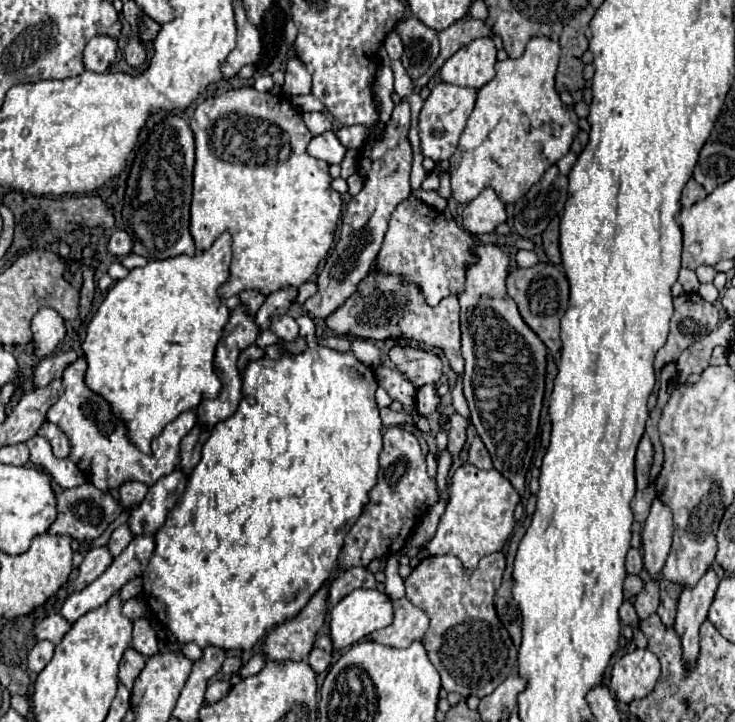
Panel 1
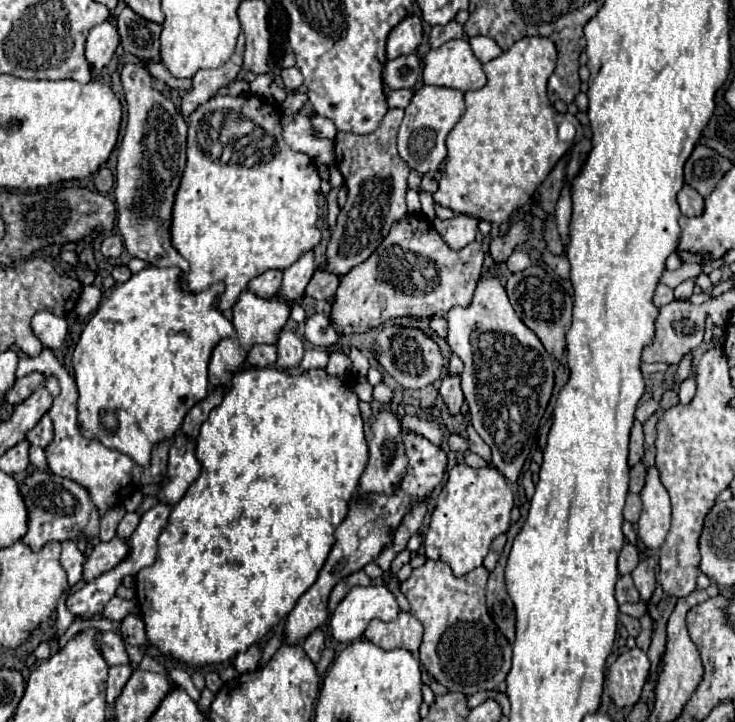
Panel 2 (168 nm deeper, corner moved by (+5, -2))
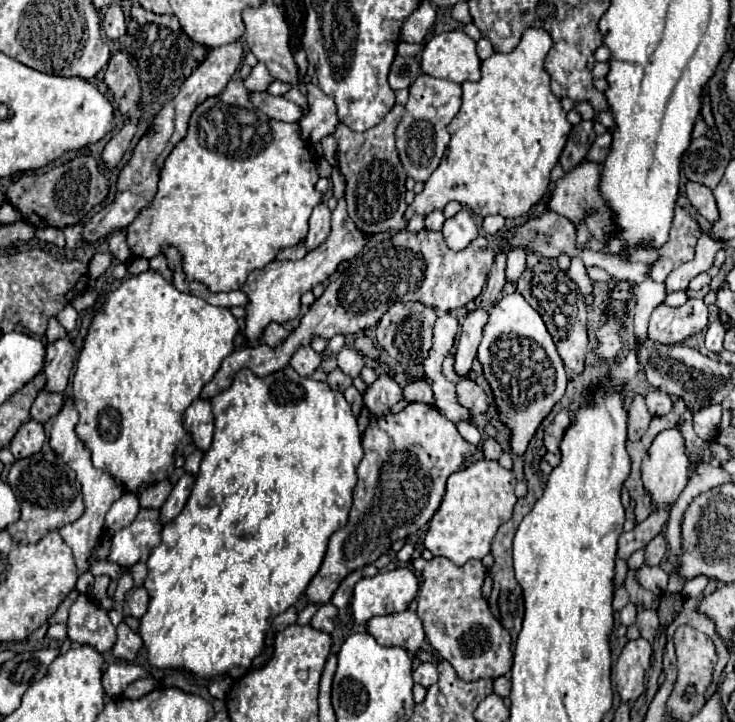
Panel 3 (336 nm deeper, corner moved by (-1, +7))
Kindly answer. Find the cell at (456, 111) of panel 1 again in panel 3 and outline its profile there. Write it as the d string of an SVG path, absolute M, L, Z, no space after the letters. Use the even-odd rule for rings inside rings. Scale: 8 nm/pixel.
M421 74L409 88L409 102L405 108L407 112L395 130L397 150L407 176L411 176L415 182L425 182L439 166L449 144L447 126L461 108L461 84Z

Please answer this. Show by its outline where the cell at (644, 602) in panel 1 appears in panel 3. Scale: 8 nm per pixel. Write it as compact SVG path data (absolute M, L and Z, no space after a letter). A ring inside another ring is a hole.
M655 536L645 546L645 566L659 566L667 558L667 542L663 536Z

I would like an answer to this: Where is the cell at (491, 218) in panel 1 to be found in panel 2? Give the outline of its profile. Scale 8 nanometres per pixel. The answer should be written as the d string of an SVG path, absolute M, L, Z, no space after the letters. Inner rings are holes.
M455 215L453 219L449 219L449 225L447 225L445 233L443 233L443 239L449 245L449 249L459 251L467 243L475 241L477 223L479 223L479 219L473 219L469 215Z

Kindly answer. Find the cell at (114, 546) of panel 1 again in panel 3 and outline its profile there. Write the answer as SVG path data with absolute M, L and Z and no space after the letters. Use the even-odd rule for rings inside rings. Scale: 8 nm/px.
M163 480L157 486L147 488L139 496L139 504L141 504L141 508L155 508L157 510L157 508L163 506L163 502L167 500L167 494L169 492L171 492L171 484L169 484L169 480Z

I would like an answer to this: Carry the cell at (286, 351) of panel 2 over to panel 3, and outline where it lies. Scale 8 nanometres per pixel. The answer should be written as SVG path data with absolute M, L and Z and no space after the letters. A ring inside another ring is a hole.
M307 344L307 346L299 346L297 352L291 356L291 368L295 368L295 372L299 376L311 376L315 372L315 368L321 364L321 356Z

